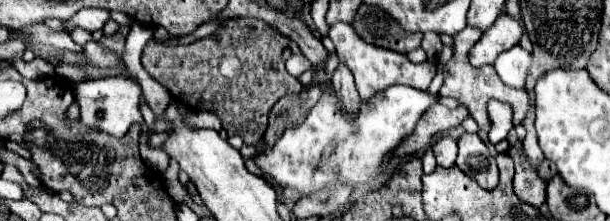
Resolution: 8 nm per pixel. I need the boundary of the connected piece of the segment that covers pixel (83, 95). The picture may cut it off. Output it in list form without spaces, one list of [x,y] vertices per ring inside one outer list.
[[[114,75],[94,81],[80,81],[74,83],[74,101],[80,107],[80,123],[88,129],[96,129],[100,133],[106,133],[110,137],[124,137],[132,123],[140,123],[144,130],[148,130],[142,113],[140,113],[140,101],[142,101],[142,89],[140,85],[126,77],[126,75]]]

